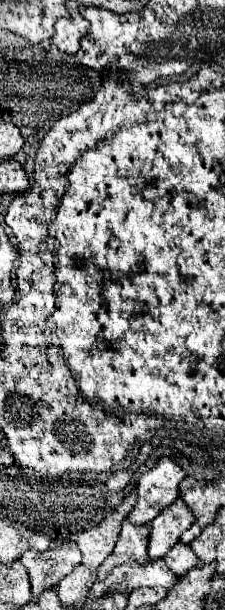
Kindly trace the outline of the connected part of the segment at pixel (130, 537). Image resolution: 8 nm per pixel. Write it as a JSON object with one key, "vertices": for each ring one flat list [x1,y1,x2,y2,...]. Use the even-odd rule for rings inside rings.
{"vertices":[[128,520,122,522,122,530,118,536,118,542,112,550,112,554,108,556,108,560,102,566,102,572,112,570,118,564,124,562,146,562,148,554,146,554,146,546,148,546,148,534,150,534,150,526,134,526]]}

